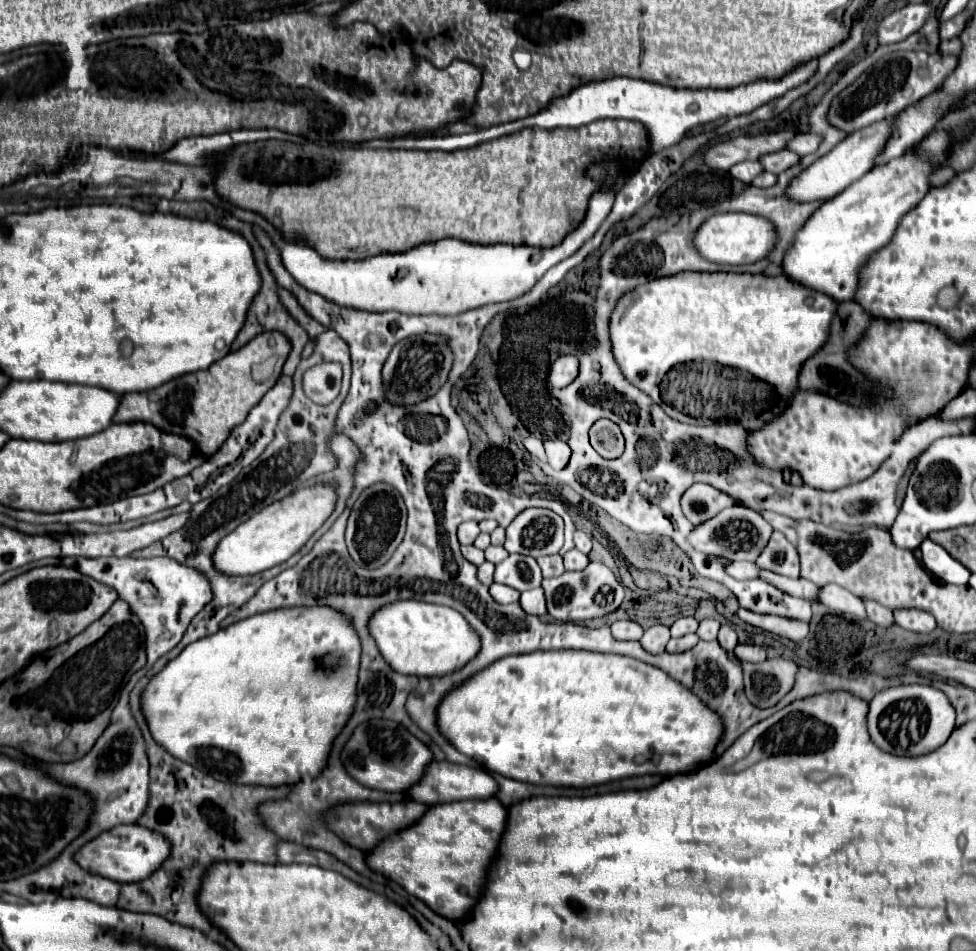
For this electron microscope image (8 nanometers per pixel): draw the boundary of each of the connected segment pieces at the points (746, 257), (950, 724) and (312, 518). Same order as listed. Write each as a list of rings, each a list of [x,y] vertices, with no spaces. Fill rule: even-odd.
[[[714,213],[696,229],[692,247],[706,261],[720,265],[744,265],[764,259],[774,247],[774,241],[776,241],[774,227],[770,221],[764,221],[764,217],[756,217],[750,213]]]
[[[902,685],[880,691],[872,703],[868,713],[868,733],[876,747],[886,753],[900,757],[918,757],[924,753],[932,753],[948,741],[954,731],[956,713],[948,701],[948,697],[930,687],[930,685]]]
[[[318,483],[314,487],[296,491],[284,497],[282,501],[272,503],[270,507],[264,507],[260,513],[238,525],[218,543],[214,551],[216,569],[232,577],[242,577],[242,575],[256,575],[284,563],[328,519],[328,515],[334,511],[334,503],[336,503],[334,487],[328,483]]]

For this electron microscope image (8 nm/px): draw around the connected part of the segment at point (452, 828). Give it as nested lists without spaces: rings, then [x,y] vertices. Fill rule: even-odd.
[[[488,797],[488,801],[454,801],[448,805],[434,805],[414,825],[378,841],[378,845],[366,853],[366,865],[374,873],[380,873],[404,887],[410,895],[422,899],[434,913],[456,921],[464,919],[478,903],[488,865],[496,855],[496,847],[506,825],[506,815],[506,807],[496,797]]]

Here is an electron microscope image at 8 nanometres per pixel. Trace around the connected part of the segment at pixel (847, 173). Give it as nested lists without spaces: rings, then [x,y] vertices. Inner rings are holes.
[[[886,117],[884,121],[878,121],[870,127],[864,127],[852,135],[848,135],[844,141],[840,141],[840,145],[836,145],[836,149],[832,149],[828,155],[816,159],[808,169],[804,169],[800,175],[796,175],[796,179],[792,179],[784,191],[786,199],[794,201],[794,203],[814,203],[814,201],[824,201],[834,197],[836,193],[842,193],[850,183],[854,183],[856,179],[860,179],[864,173],[868,173],[872,169],[874,159],[878,157],[878,153],[882,151],[882,145],[886,143],[886,137],[892,129],[892,121],[894,117]]]

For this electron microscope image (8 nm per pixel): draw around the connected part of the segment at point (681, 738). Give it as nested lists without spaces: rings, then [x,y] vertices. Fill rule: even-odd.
[[[536,651],[536,653],[522,653],[512,657],[502,657],[500,661],[494,661],[488,665],[488,669],[482,669],[480,673],[474,673],[468,677],[468,681],[462,681],[452,693],[440,701],[440,733],[456,747],[456,751],[464,753],[466,757],[474,759],[478,765],[482,765],[486,771],[504,775],[508,779],[534,783],[534,785],[564,785],[564,787],[588,787],[598,785],[622,777],[634,777],[634,775],[648,775],[648,773],[662,773],[662,775],[674,775],[674,773],[686,773],[696,769],[700,763],[706,763],[718,743],[718,737],[722,733],[720,717],[712,713],[694,693],[690,693],[686,687],[676,683],[672,677],[668,677],[664,671],[660,671],[654,665],[648,665],[644,661],[624,657],[624,655],[610,655],[610,653],[594,653],[594,651]]]

